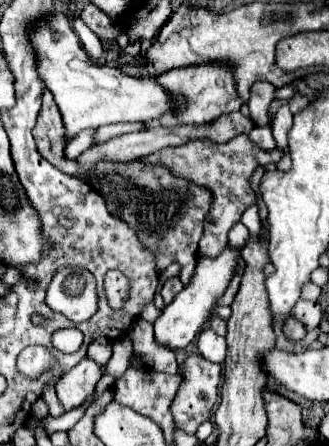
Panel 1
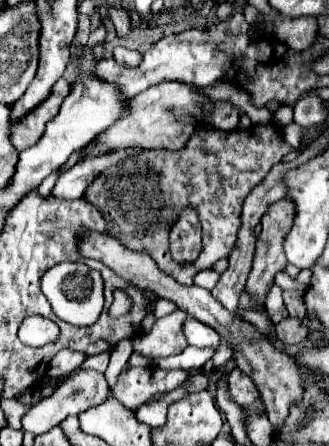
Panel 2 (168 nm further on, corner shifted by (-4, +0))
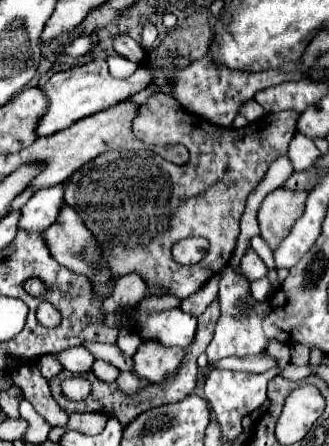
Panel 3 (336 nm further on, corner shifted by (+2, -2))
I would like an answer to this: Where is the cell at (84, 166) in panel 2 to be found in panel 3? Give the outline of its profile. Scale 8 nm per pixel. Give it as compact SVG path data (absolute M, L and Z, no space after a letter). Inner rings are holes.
M63 186L37 190L37 194L33 194L29 202L21 208L17 230L45 232L49 224L53 224L53 220L59 216L61 202L63 202Z

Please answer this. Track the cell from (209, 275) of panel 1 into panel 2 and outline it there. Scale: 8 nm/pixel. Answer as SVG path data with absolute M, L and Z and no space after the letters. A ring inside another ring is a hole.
M177 308L169 316L159 318L147 336L143 334L143 336L135 336L131 340L133 342L133 352L143 354L151 360L183 352L187 348L187 340L183 336L181 326L187 320L187 316L189 314L185 310Z

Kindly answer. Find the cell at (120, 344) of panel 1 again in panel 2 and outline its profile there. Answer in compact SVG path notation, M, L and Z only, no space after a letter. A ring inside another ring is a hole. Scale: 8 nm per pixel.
M101 352L101 354L95 354L95 356L87 356L85 362L83 362L83 368L105 372L107 370L107 362L109 362L109 352Z

